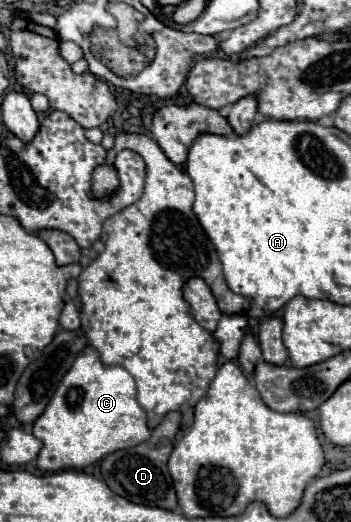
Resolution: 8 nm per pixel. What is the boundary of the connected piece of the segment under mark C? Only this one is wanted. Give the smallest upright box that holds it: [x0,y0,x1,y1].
[31,346,151,472]

